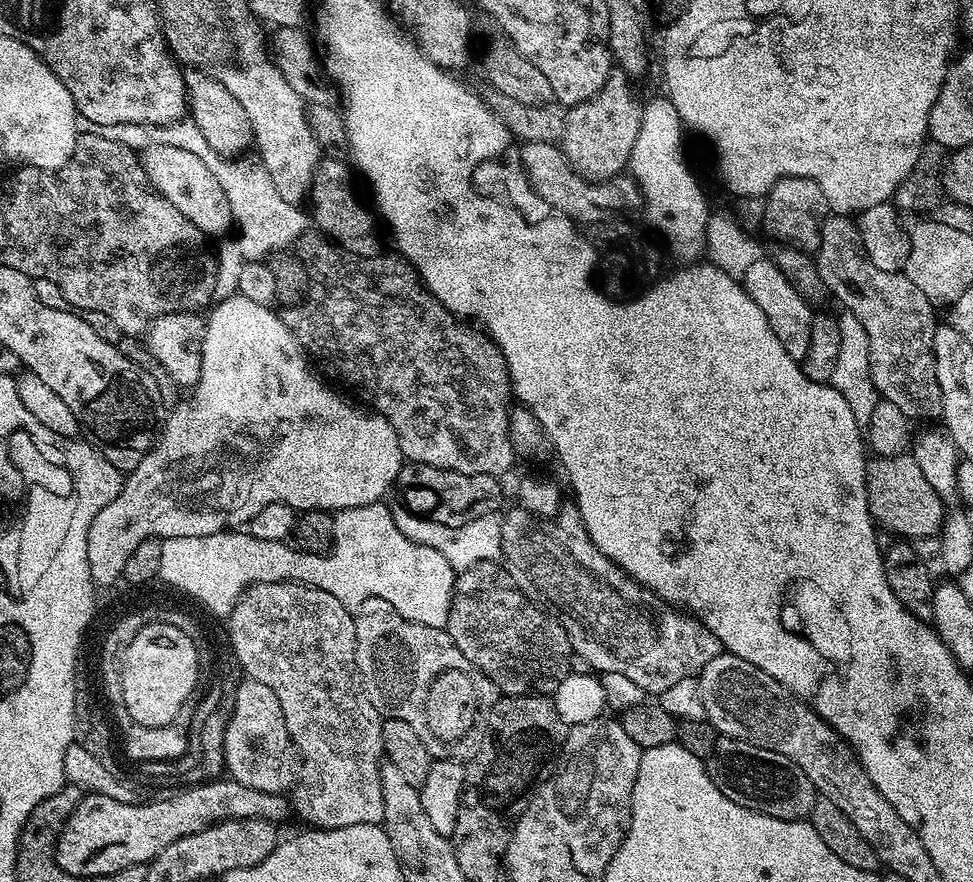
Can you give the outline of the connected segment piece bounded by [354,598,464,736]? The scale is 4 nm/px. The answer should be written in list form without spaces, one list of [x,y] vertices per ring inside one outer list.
[[[366,598],[355,609],[356,621],[356,670],[361,685],[370,693],[368,701],[374,705],[381,717],[401,720],[414,726],[421,736],[427,735],[424,690],[434,672],[444,668],[444,664],[454,664],[464,655],[454,652],[454,642],[444,628],[431,628],[418,622],[410,622],[382,598]]]

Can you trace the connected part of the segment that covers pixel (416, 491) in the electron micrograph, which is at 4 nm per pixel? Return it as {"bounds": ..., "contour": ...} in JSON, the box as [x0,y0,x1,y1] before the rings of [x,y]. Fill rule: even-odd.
{"bounds":[394,462,505,528],"contour":[[[405,462],[400,468],[394,488],[395,491],[400,491],[400,496],[404,499],[401,500],[403,507],[409,512],[451,528],[499,513],[505,493],[502,486],[494,486],[494,482],[490,482],[490,476],[467,476],[461,472],[411,462]]]}

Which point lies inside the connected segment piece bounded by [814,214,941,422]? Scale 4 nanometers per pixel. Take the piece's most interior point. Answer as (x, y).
(897, 317)

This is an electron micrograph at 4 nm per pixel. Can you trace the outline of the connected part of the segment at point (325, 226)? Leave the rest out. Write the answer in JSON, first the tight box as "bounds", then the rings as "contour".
{"bounds":[310,158,378,256],"contour":[[[324,158],[317,165],[310,191],[312,220],[317,224],[313,225],[323,235],[327,236],[333,244],[340,245],[347,252],[353,252],[359,256],[367,256],[377,251],[376,224],[378,225],[378,220],[371,211],[368,213],[360,205],[358,190],[350,190],[350,185],[354,183],[354,177],[352,177],[353,169],[347,163],[345,164],[340,160]]]}

